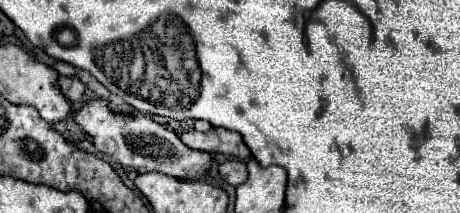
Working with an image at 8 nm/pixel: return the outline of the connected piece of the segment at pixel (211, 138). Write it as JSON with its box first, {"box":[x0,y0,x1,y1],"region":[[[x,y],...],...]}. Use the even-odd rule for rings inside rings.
{"box":[181,129,251,161],"region":[[[211,129],[207,133],[187,131],[181,135],[181,141],[195,151],[221,153],[221,155],[235,157],[239,161],[245,161],[251,155],[243,143],[243,137],[235,131],[229,131],[229,129]]]}

